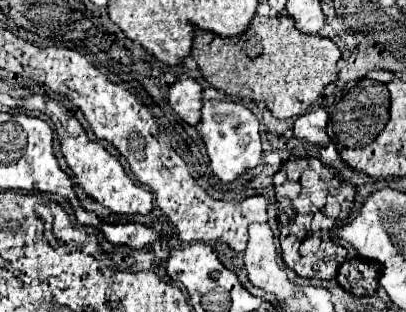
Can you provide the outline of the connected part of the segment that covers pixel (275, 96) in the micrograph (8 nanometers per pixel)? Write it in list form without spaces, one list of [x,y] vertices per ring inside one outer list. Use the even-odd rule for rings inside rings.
[[[255,16],[243,36],[219,38],[211,32],[195,30],[191,56],[213,88],[223,90],[227,96],[265,102],[275,118],[285,120],[301,116],[323,94],[325,86],[337,80],[341,52],[329,38],[299,32],[289,16]],[[251,40],[253,46],[249,50],[247,42]]]

